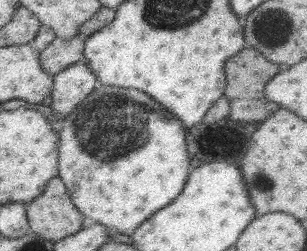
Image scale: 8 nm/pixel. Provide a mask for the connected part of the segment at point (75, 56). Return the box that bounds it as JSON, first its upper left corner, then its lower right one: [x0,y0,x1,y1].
[41,34,87,75]

